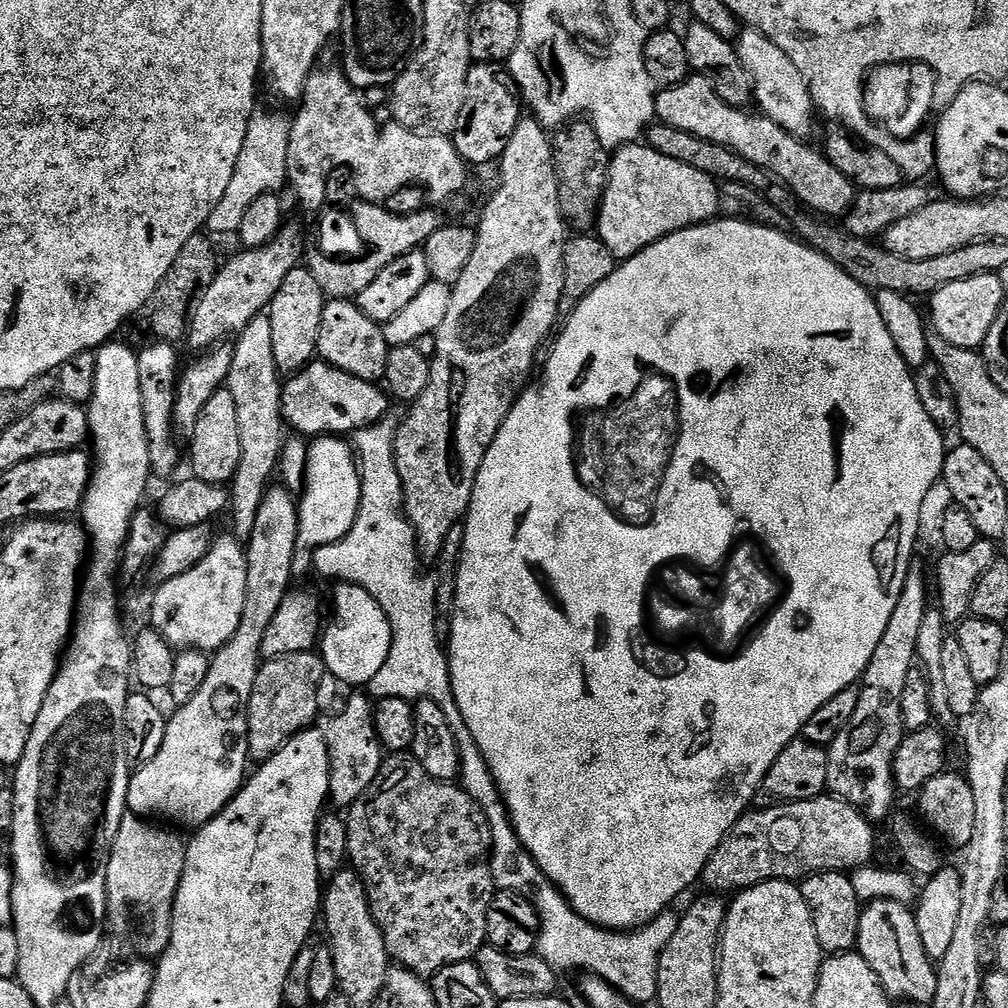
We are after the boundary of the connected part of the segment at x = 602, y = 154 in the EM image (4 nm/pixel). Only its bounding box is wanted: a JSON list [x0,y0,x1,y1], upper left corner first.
[552,118,609,234]

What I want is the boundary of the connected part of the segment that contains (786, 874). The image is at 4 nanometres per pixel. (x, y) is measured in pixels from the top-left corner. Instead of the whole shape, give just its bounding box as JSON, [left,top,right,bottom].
[702,794,876,894]

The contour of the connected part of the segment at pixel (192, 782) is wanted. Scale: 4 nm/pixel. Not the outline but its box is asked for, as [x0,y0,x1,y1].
[127,486,299,826]

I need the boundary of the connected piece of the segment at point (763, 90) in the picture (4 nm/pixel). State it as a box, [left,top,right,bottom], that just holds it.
[736,29,816,139]

